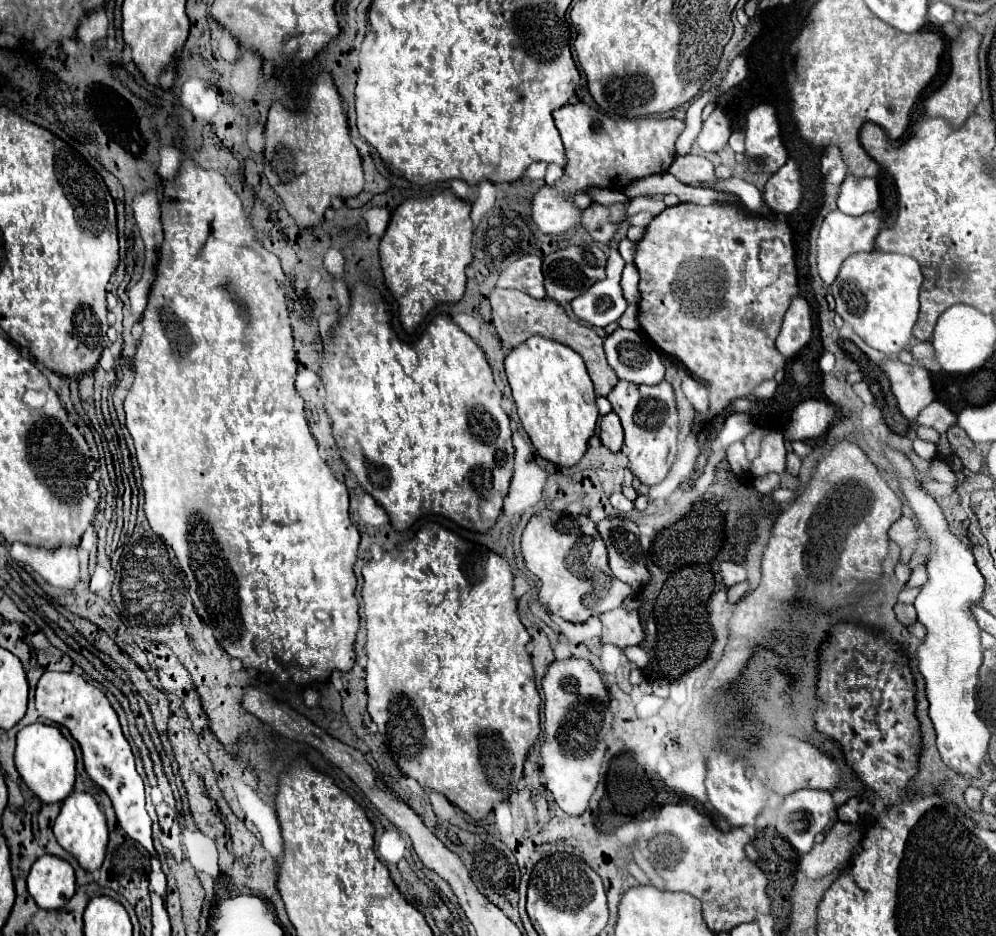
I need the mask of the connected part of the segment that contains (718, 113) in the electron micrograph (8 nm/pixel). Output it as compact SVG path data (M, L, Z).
M718 106L704 122L702 122L702 130L696 138L696 144L702 152L718 152L726 146L728 138L730 138L730 130L728 130L728 116L724 114L724 110Z

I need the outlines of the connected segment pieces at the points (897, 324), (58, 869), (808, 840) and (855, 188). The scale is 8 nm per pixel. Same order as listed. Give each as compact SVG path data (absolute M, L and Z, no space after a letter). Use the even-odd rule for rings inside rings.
M874 250L872 254L860 252L858 256L850 256L842 264L840 276L836 278L836 284L832 284L830 294L836 300L836 314L840 314L844 322L852 324L854 332L864 338L868 346L888 358L896 358L900 352L908 350L914 340L912 328L920 312L920 284L922 272L914 258Z
M52 854L40 856L28 874L28 892L40 908L60 908L76 892L74 868Z
M798 790L784 798L778 810L776 828L798 852L806 854L814 846L814 836L826 832L834 812L836 804L830 792Z
M846 176L838 196L838 210L850 216L862 216L866 212L874 212L878 208L878 186L874 178L856 180L854 176Z

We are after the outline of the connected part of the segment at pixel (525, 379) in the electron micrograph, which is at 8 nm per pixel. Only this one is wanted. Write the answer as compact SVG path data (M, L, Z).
M532 336L528 342L516 346L504 360L506 376L512 388L512 396L518 406L518 416L522 420L524 430L528 432L532 444L536 446L538 454L544 460L550 460L558 466L574 466L580 462L580 458L586 452L588 440L596 430L596 420L598 420L598 408L594 404L594 388L592 380L588 376L586 364L580 354L576 354L572 348L544 338L544 336Z

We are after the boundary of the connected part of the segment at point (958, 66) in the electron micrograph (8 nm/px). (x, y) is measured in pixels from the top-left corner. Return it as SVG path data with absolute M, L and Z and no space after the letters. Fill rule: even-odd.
M962 30L960 36L950 46L950 60L952 60L952 72L946 80L946 84L934 92L926 102L926 114L930 118L944 118L950 122L952 128L960 128L976 110L980 102L980 70L978 70L978 46L980 46L980 34L974 30Z

